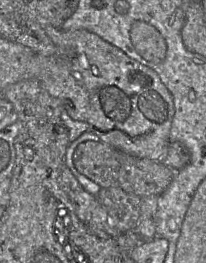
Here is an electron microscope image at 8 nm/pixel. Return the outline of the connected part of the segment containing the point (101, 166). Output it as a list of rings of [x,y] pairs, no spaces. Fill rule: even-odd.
[[[102,141],[80,143],[73,153],[76,169],[101,188],[120,187],[140,198],[161,195],[173,180],[174,171],[160,160],[142,159],[122,152]]]

